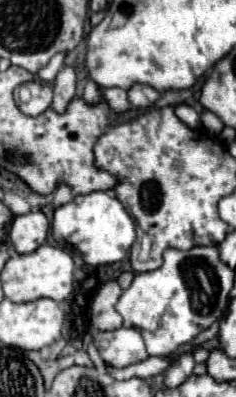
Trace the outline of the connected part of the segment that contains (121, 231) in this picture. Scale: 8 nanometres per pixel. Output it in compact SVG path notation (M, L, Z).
M93 191L77 195L67 205L55 209L51 235L59 245L69 245L79 251L87 265L109 265L121 261L129 253L135 241L135 223L111 191Z

